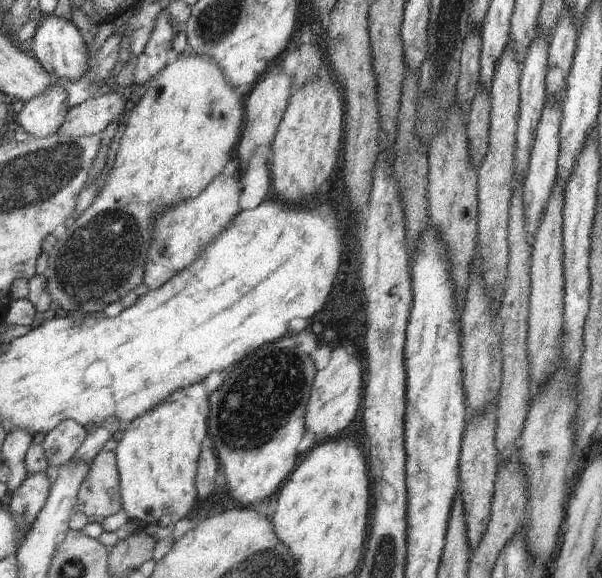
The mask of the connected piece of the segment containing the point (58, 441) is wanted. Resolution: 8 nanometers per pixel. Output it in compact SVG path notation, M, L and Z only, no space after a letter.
M71 419L60 422L45 435L41 443L48 466L59 470L63 465L69 463L87 437L85 427L78 422Z

